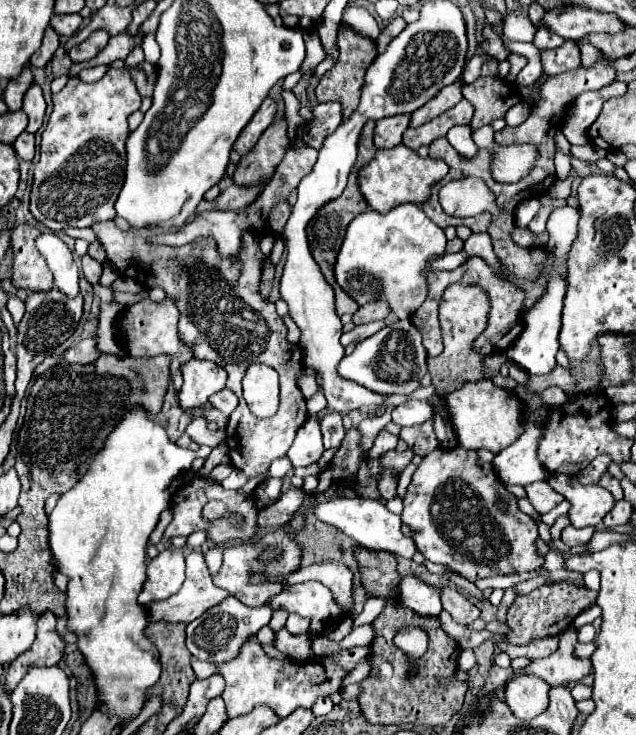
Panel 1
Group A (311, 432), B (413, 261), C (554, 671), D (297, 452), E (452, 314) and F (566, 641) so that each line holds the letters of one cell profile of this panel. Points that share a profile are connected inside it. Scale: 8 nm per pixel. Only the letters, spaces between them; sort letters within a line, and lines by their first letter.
A D
B
C F
E

